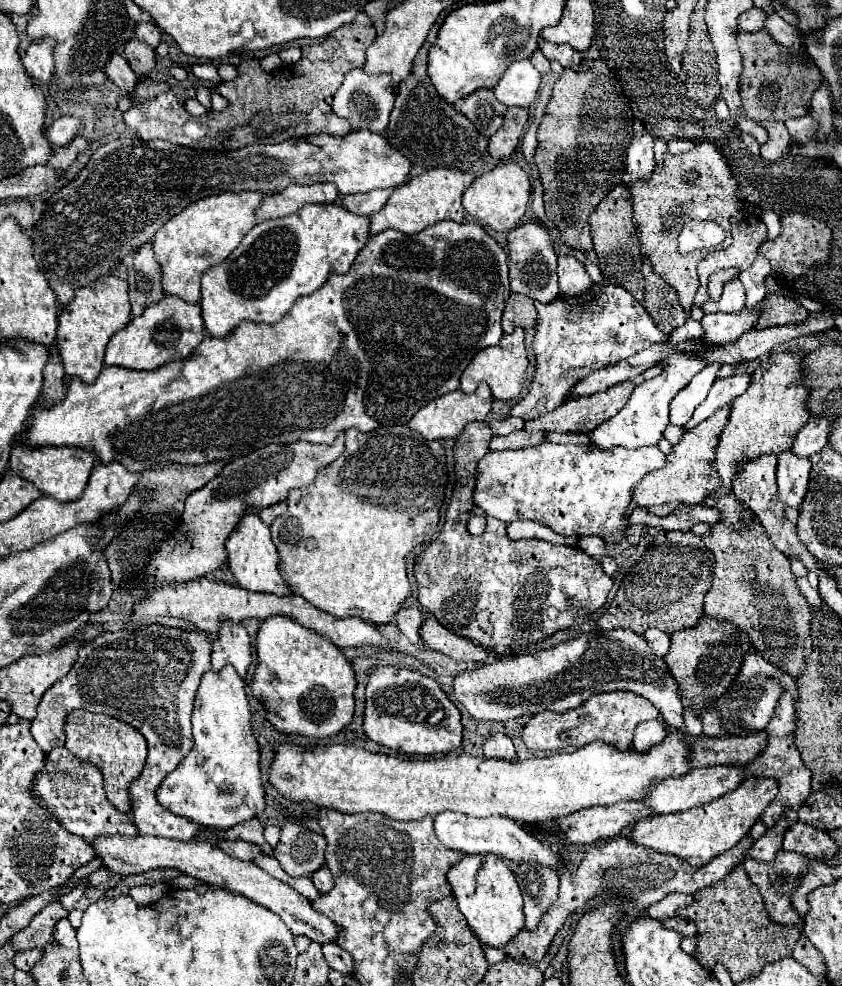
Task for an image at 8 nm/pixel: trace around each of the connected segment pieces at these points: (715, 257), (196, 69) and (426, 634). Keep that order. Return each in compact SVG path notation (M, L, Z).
M739 213L737 217L731 217L731 231L733 231L733 243L729 249L725 251L717 251L717 253L709 253L699 265L697 265L697 273L699 273L699 281L701 287L693 299L693 305L699 307L709 299L707 293L707 277L719 269L725 267L737 267L741 271L749 269L753 265L753 261L757 259L757 249L759 245L765 241L765 223L761 221L761 217L753 215L753 213Z
M205 63L205 65L193 65L191 69L193 69L193 75L195 75L195 77L199 77L201 81L213 83L213 87L221 83L221 79L219 79L219 75L217 75L217 69L215 69L213 65L209 65L209 63Z
M425 613L421 637L427 647L453 657L455 661L493 663L499 659L499 655L491 653L491 649L483 649L481 645L475 645L475 641L467 641L465 637L459 637L457 633L451 633L447 627L439 625L433 613Z

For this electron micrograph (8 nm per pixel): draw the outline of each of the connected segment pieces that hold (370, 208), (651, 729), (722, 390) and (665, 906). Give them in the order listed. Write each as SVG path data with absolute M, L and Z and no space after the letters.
M377 189L365 195L347 195L341 199L341 207L345 207L355 215L369 217L371 213L377 213L385 205L389 195L391 195L391 189Z
M651 719L647 723L639 723L635 729L633 737L633 751L637 753L647 753L651 747L659 745L665 739L667 731L663 725L663 719Z
M737 375L737 377L727 377L727 379L717 379L707 395L707 399L695 409L691 421L685 425L685 431L693 429L697 423L705 421L709 415L719 411L721 407L729 405L735 397L739 397L747 385L749 385L749 375Z
M671 893L671 895L667 895L665 899L661 899L661 901L653 903L653 905L649 905L649 907L647 907L647 913L649 913L653 919L665 921L667 917L679 915L679 909L681 909L681 907L687 907L691 901L693 901L691 895Z

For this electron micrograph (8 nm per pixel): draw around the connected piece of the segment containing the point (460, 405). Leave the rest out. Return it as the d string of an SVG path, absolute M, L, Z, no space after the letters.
M479 383L477 391L471 393L471 395L457 389L457 391L443 395L443 397L437 397L431 403L427 403L425 407L421 407L411 417L409 427L419 431L425 439L457 439L459 433L463 433L467 423L485 419L485 415L491 411L491 403L493 403L493 397L491 397L491 389L489 389L487 383Z

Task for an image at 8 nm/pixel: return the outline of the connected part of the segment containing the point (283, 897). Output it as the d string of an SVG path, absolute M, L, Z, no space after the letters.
M143 835L99 837L93 843L93 847L95 847L97 855L103 859L103 867L107 867L113 873L133 875L133 873L145 873L145 871L157 869L157 867L173 867L173 869L193 875L209 885L223 887L233 893L241 893L241 895L249 897L251 901L271 909L273 913L277 913L283 919L283 923L291 929L293 935L307 935L311 941L321 943L321 945L335 941L335 937L339 937L339 927L329 917L323 917L323 913L317 913L309 899L305 899L301 893L291 889L287 883L271 877L269 873L259 869L255 863L233 859L233 857L225 855L219 847L211 847L207 843L197 843L197 841L181 843L175 839L143 837Z

